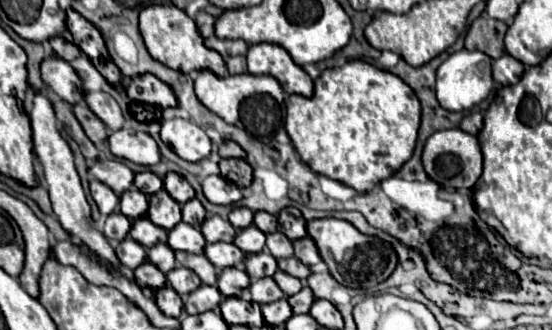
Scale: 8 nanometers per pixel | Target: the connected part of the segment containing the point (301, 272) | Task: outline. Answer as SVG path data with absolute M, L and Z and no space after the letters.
M286 257L286 259L278 259L278 269L292 275L292 277L298 277L300 281L304 281L308 275L310 275L310 269L306 265L302 265L296 257Z

